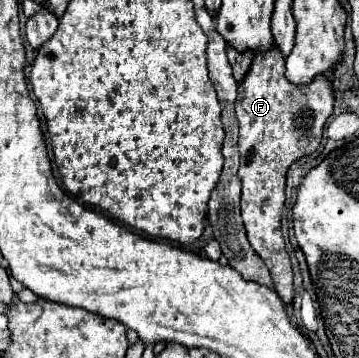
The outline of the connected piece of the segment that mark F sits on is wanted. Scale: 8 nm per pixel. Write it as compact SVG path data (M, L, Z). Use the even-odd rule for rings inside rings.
M276 46L264 54L254 54L254 62L238 86L236 118L240 124L240 170L242 180L242 218L248 240L268 266L274 290L284 306L292 304L292 266L280 230L288 168L312 154L322 142L322 130L332 114L334 96L326 76L318 76L310 86L292 86L284 76L284 58Z

